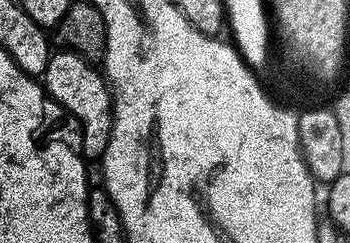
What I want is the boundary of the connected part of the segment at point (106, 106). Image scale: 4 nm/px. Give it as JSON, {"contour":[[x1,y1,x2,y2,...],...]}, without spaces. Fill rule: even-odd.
{"contour":[[54,52,49,58,43,74,43,88,52,100,54,97,81,124,80,152,86,158,100,159,105,154,113,126,111,90,100,68,94,67,78,53,60,52]]}

